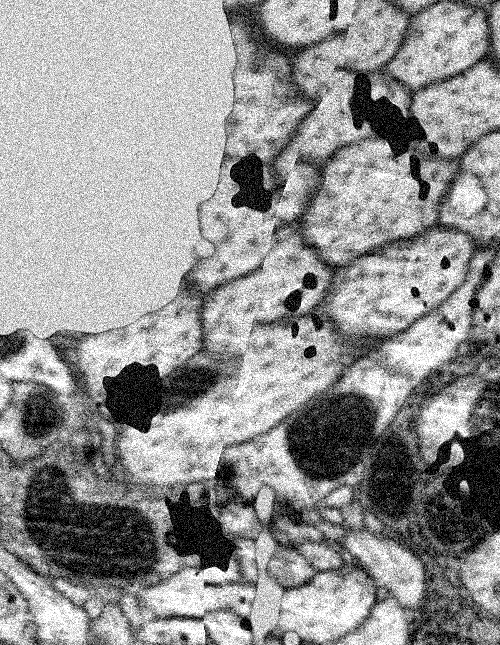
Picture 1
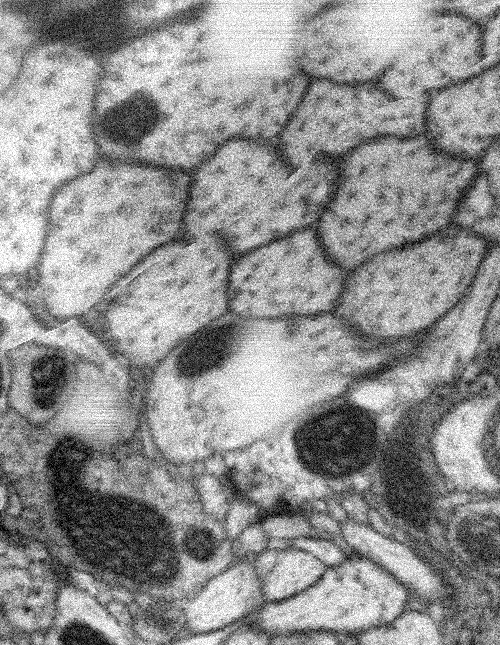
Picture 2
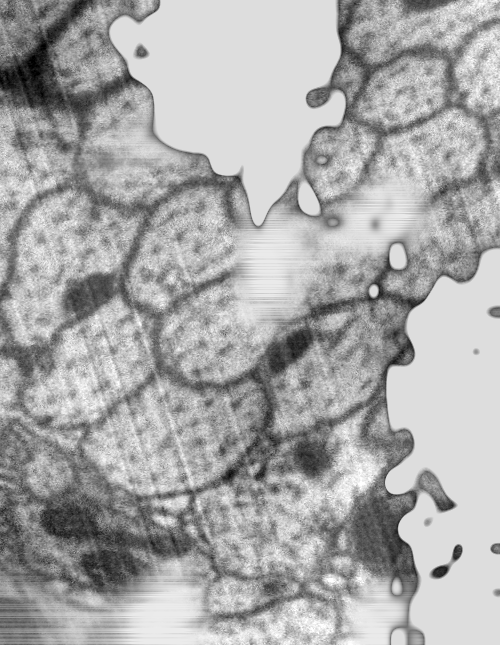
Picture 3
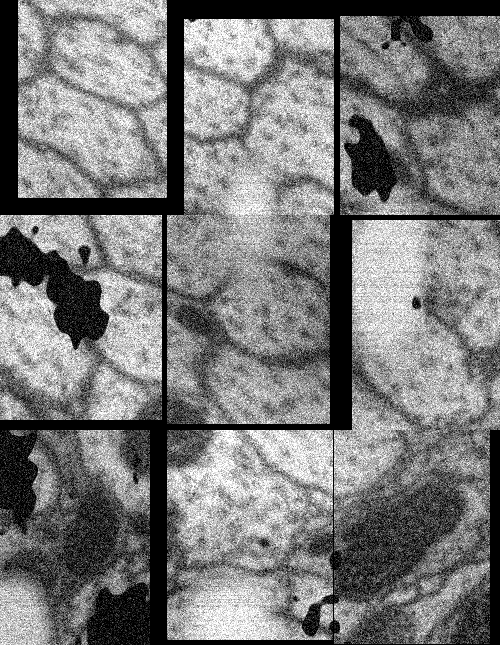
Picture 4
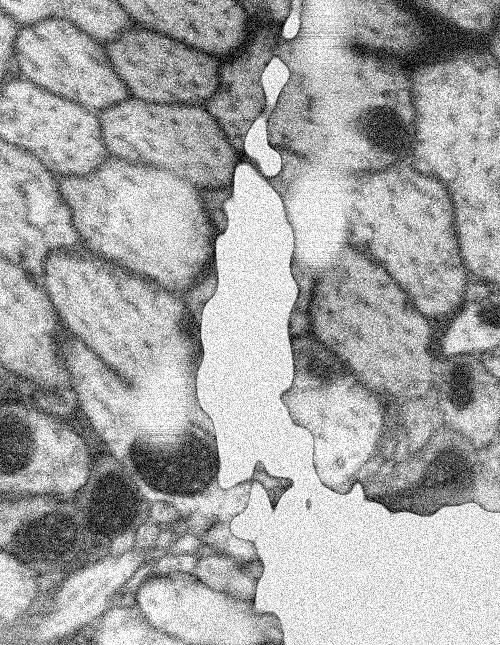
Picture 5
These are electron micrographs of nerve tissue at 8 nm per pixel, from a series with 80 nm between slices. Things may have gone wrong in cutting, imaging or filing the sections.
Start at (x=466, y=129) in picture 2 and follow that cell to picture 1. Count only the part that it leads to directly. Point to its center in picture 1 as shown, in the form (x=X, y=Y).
(x=443, y=120)

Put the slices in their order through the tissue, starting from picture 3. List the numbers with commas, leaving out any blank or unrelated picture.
3, 4, 5, 1, 2

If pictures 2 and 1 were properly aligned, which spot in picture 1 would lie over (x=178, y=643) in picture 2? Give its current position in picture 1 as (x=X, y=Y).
(x=154, y=622)

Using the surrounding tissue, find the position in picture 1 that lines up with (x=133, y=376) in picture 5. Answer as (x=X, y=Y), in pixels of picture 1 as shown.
(x=377, y=343)

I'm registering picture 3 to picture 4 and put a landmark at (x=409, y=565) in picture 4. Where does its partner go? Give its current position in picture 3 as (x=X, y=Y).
(x=83, y=568)

